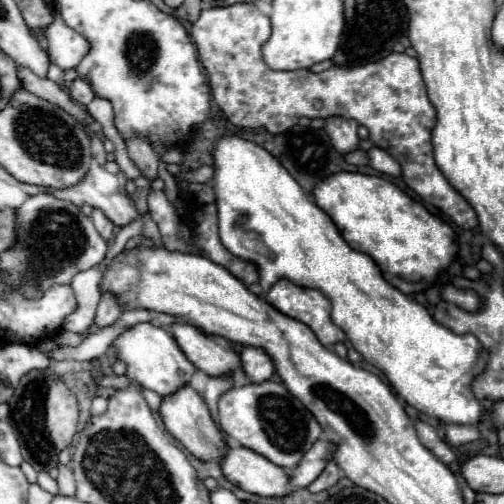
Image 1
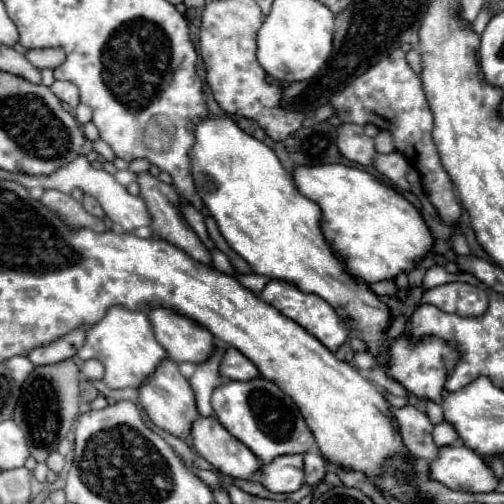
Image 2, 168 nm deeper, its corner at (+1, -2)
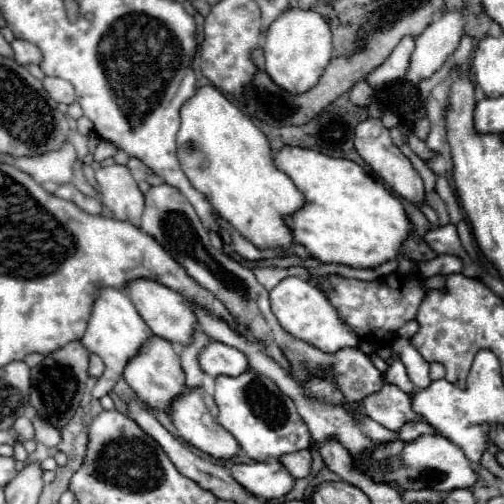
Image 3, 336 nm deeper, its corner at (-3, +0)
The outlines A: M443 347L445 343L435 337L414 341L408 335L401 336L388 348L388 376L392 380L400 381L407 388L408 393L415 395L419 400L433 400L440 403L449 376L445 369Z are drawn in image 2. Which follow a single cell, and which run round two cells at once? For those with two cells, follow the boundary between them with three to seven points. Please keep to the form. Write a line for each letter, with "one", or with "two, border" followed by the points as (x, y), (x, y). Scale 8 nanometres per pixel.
A: one

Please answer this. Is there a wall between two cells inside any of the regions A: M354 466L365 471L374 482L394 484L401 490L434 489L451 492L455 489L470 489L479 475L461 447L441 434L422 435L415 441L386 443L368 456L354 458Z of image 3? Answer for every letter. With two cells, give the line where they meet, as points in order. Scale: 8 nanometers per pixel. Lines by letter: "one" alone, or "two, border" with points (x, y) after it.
A: one

